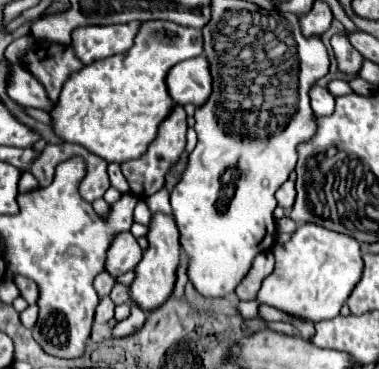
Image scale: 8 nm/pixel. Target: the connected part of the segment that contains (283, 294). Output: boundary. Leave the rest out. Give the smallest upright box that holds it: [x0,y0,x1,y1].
[238,224,362,322]

